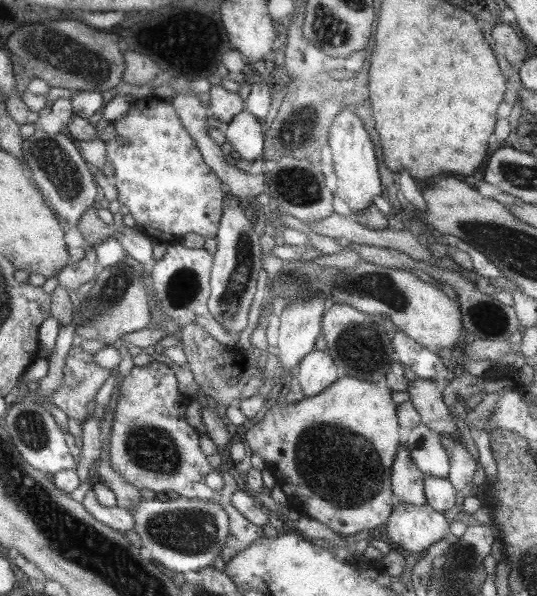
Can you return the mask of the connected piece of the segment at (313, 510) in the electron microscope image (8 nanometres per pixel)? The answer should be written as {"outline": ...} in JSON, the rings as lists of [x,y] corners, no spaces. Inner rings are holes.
{"outline":[[[349,376],[298,402],[279,404],[274,399],[273,407],[263,419],[244,434],[252,453],[263,459],[285,492],[289,506],[347,539],[363,529],[373,531],[385,525],[399,503],[392,490],[392,466],[402,440],[397,403],[391,399],[391,389]]]}

